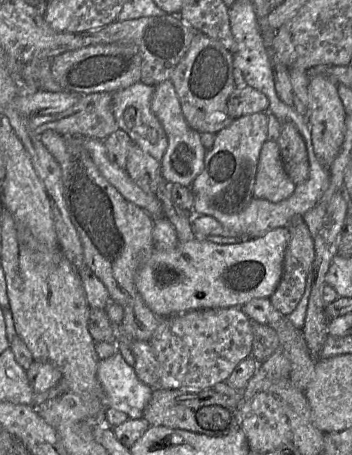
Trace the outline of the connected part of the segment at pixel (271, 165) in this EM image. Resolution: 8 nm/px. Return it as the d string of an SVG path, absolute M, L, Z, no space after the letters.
M266 140L260 150L253 197L280 202L293 193L295 185L284 169L277 141Z

